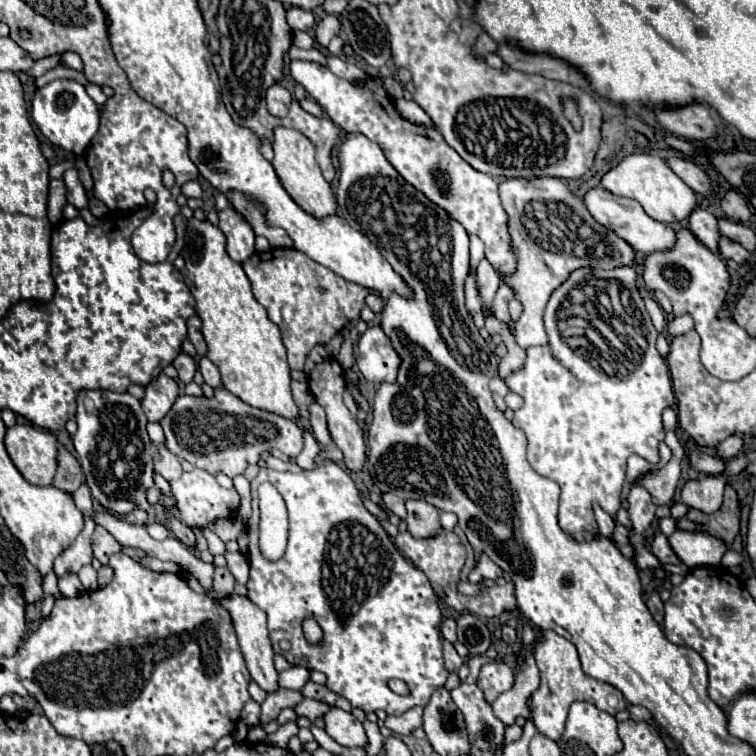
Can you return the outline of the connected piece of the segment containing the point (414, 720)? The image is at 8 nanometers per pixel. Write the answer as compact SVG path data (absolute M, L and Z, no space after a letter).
M412 707L404 711L402 715L390 715L386 717L386 727L400 735L410 735L412 729L422 725L422 707Z

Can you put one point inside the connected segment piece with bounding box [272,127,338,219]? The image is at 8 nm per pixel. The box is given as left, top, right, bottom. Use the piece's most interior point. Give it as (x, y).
(295, 163)

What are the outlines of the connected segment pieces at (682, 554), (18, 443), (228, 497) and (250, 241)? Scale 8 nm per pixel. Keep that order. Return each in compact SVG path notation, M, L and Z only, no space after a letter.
M676 529L668 537L674 553L680 557L684 565L690 569L696 567L712 567L722 563L722 555L726 553L724 541L708 535L708 533L690 533Z
M18 423L6 431L4 443L12 463L30 485L52 485L58 445L54 435L50 435L48 431L40 431L30 423Z
M194 469L190 473L184 473L180 479L170 481L170 487L172 487L172 495L176 499L178 517L188 527L206 525L208 521L214 521L220 517L234 517L236 509L240 505L240 495L234 489L230 491L230 489L220 487L216 477L212 477L210 473L206 473L202 469Z
M232 209L220 211L218 229L226 235L226 253L232 261L244 263L254 253L254 231L252 227Z

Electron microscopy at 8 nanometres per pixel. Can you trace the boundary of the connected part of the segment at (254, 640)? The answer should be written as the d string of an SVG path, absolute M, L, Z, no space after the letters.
M236 593L232 595L226 595L226 597L220 597L216 599L222 607L226 607L226 611L230 613L232 617L232 623L234 623L234 629L236 629L236 635L238 635L238 645L240 645L240 651L246 659L246 665L248 665L248 671L252 675L252 679L264 689L264 691L276 691L278 689L278 673L274 669L274 651L272 651L272 645L270 645L270 639L268 639L268 629L266 629L266 613L256 607L248 597L240 597Z

